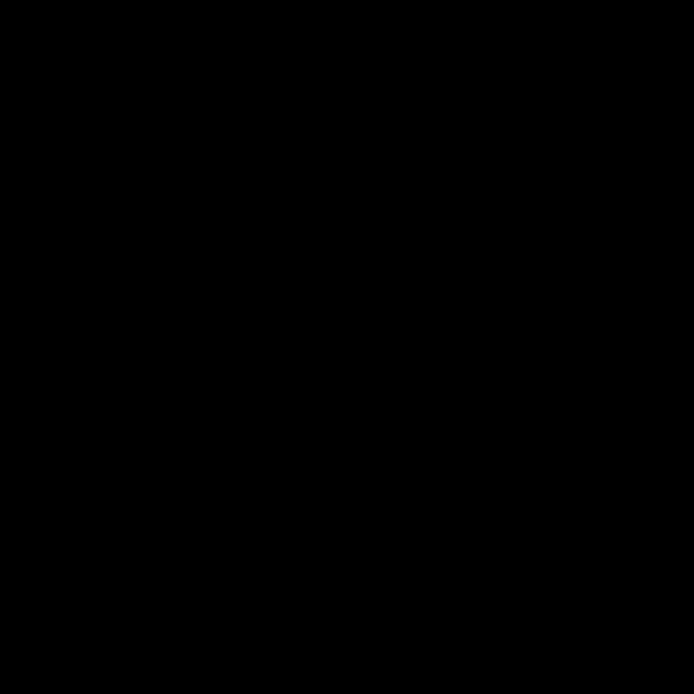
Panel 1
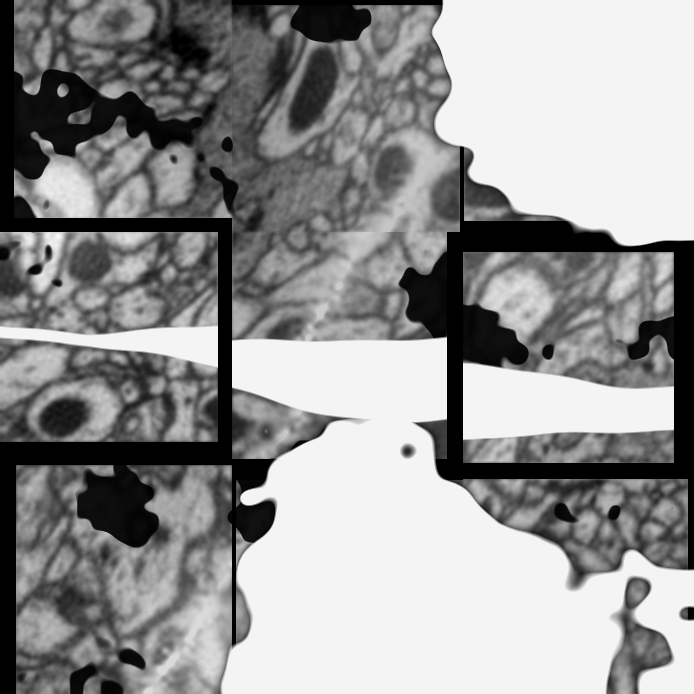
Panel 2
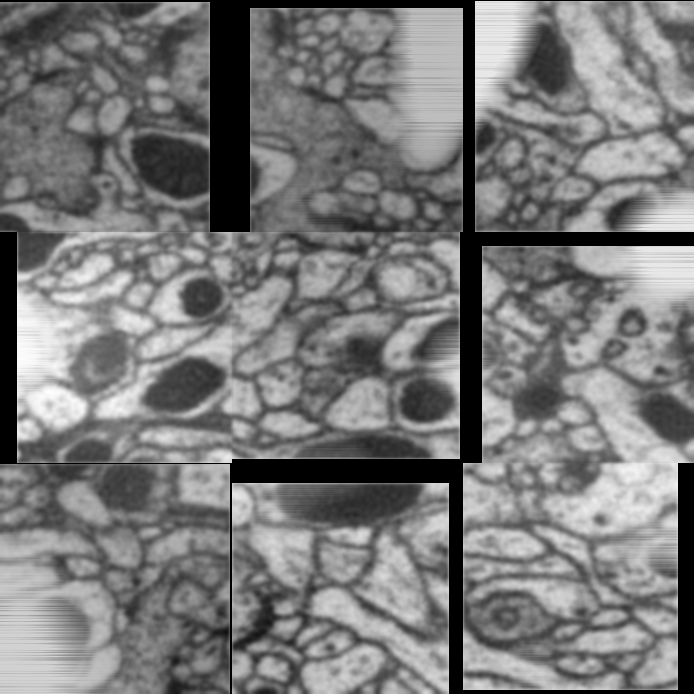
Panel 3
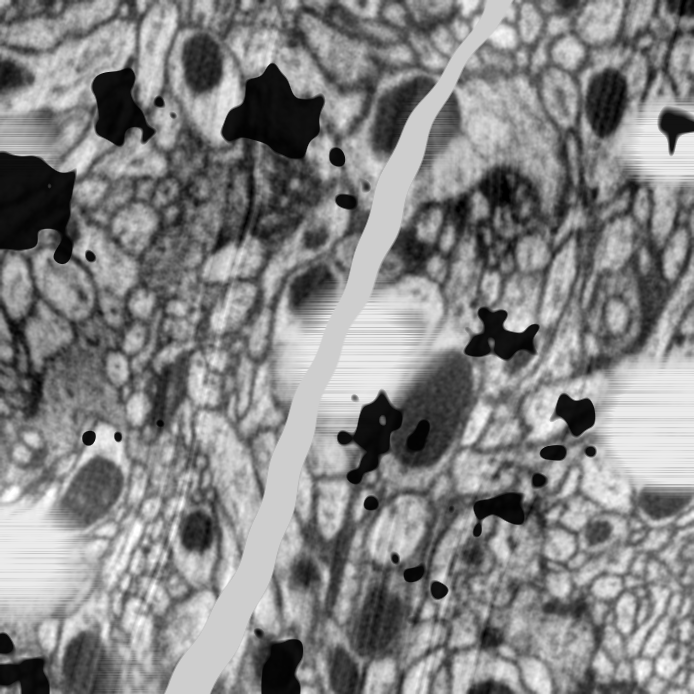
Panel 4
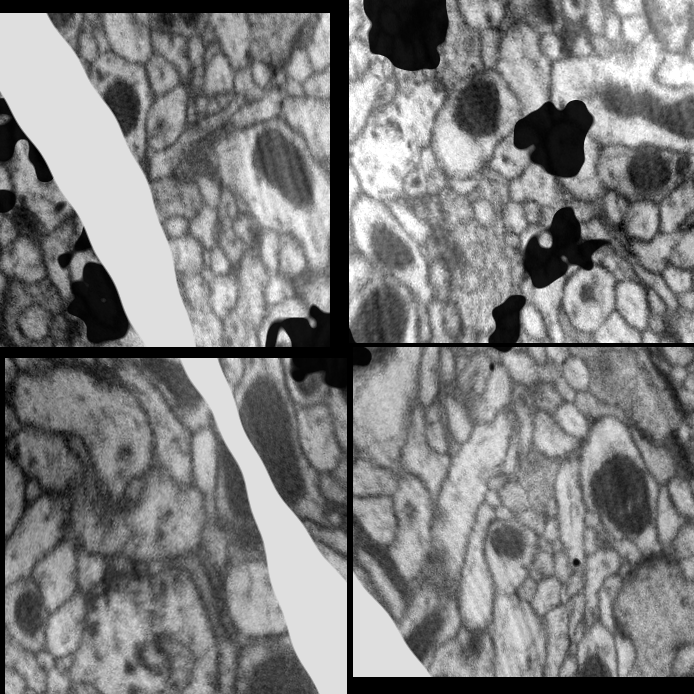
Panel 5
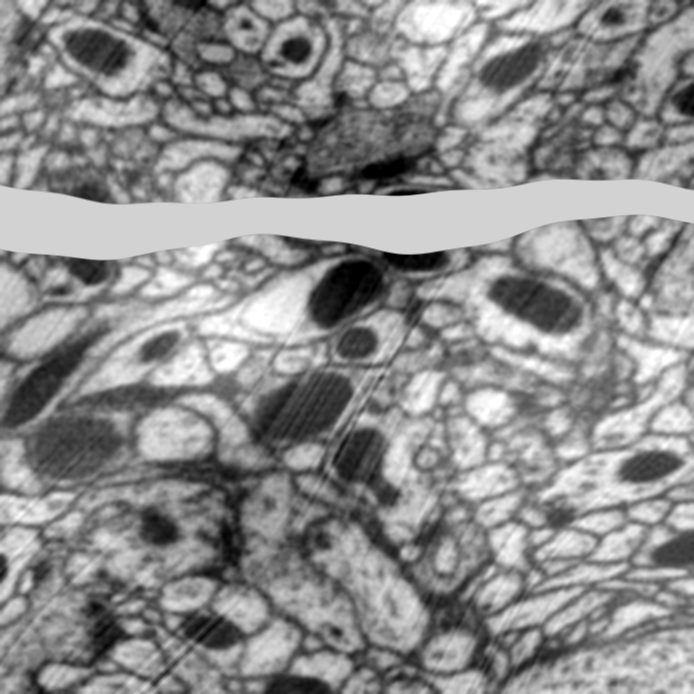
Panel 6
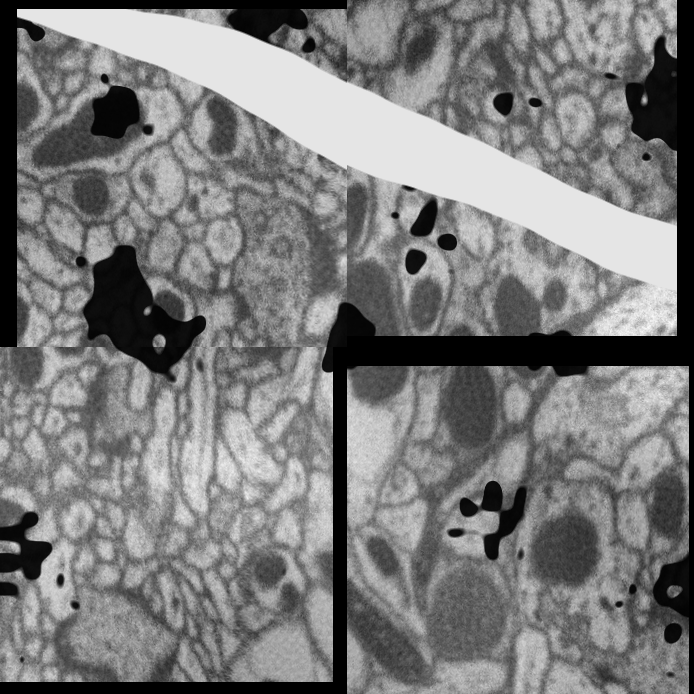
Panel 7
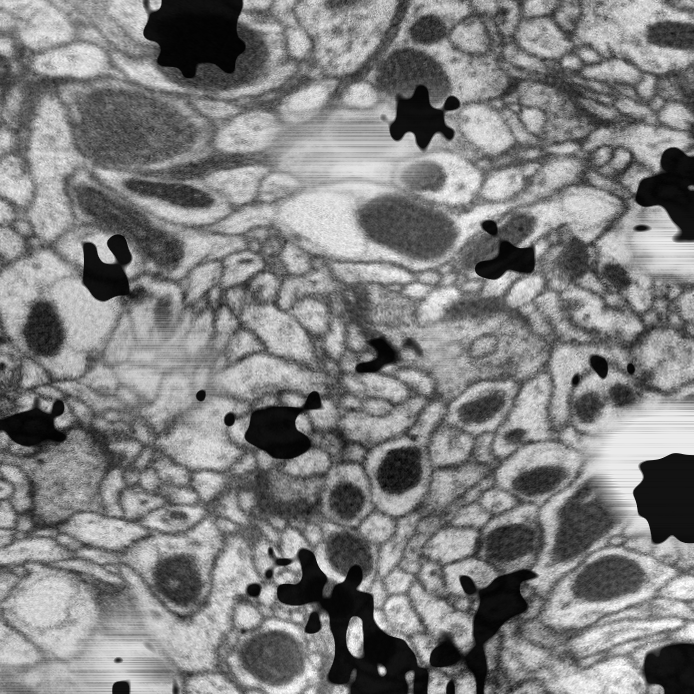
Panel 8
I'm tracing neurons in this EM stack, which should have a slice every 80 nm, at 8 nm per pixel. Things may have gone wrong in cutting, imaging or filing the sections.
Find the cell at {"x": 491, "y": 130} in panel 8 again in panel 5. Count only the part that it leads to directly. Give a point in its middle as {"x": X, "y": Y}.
{"x": 223, "y": 294}

